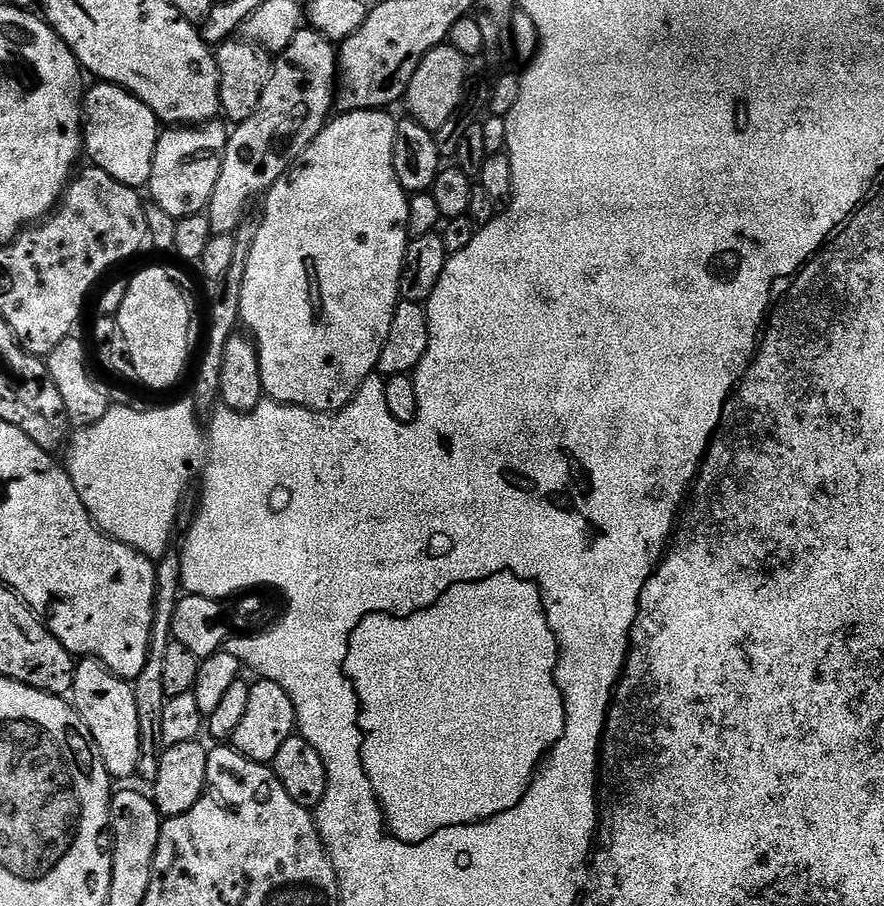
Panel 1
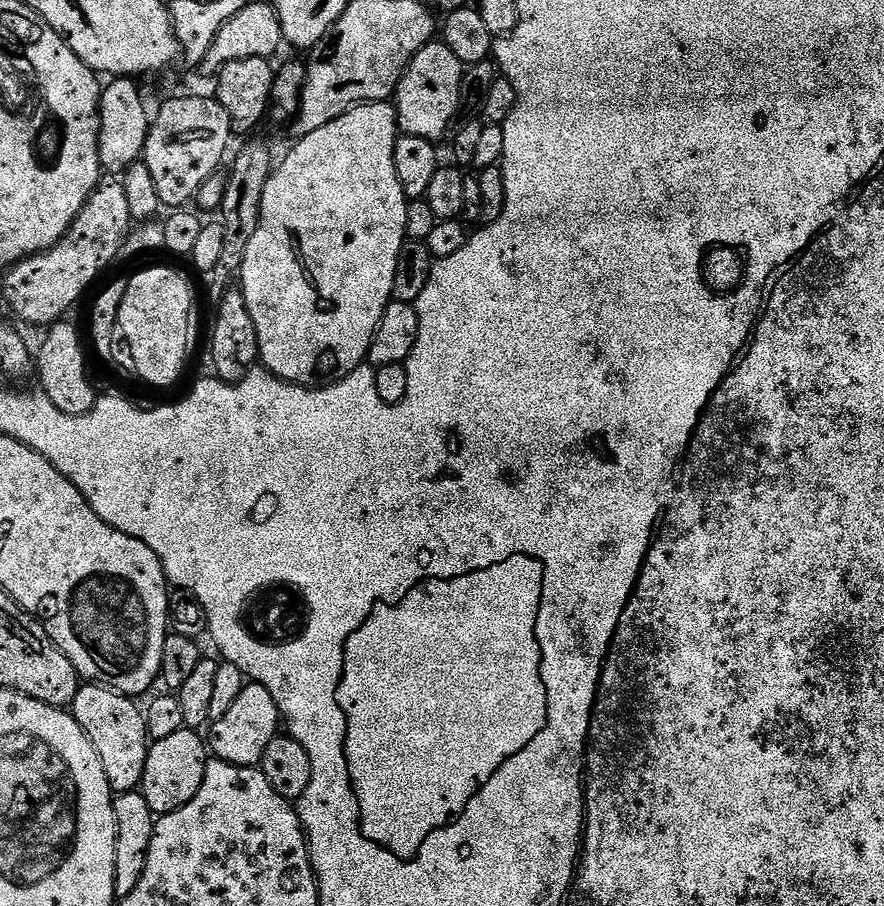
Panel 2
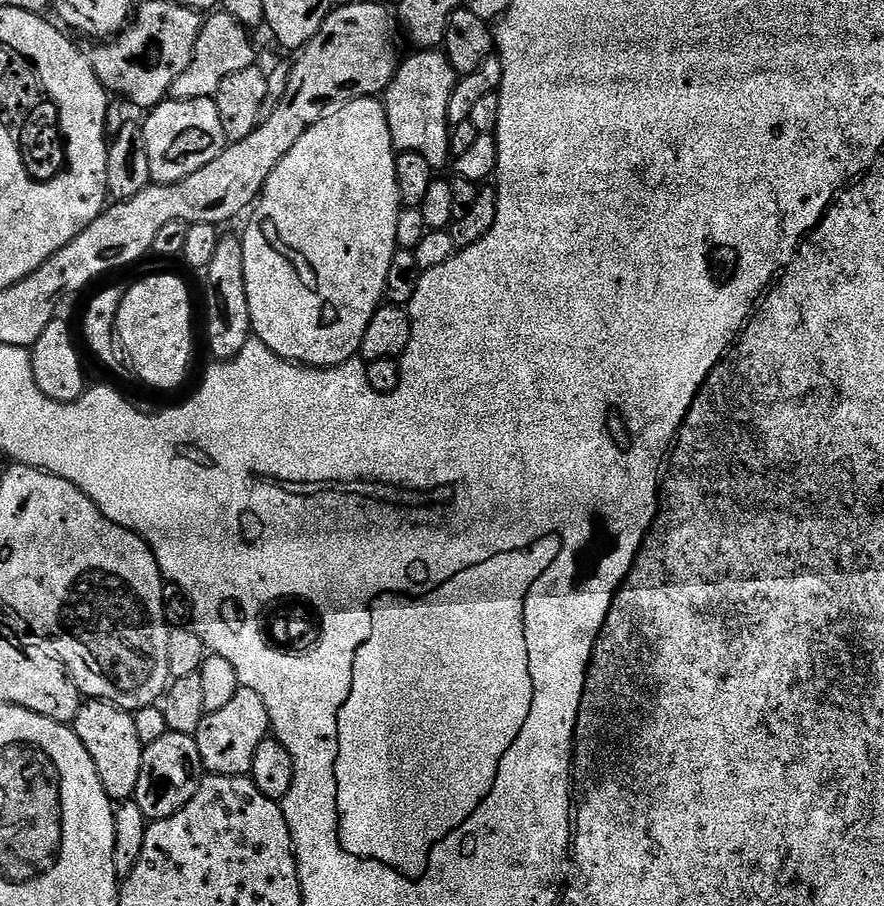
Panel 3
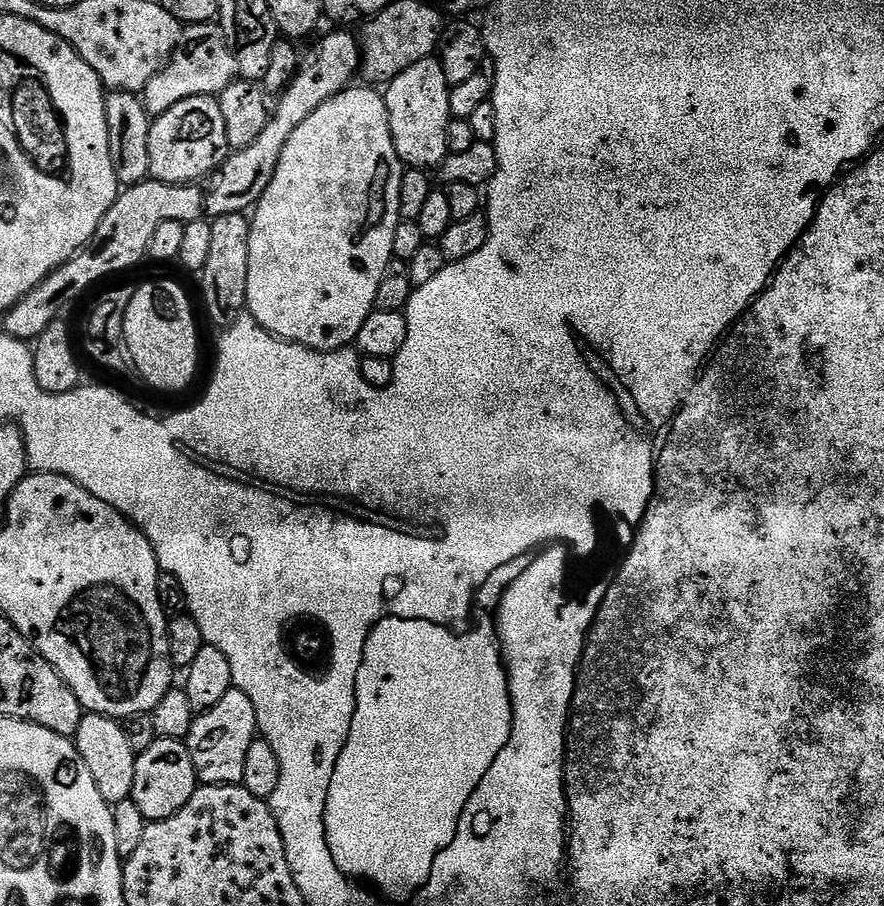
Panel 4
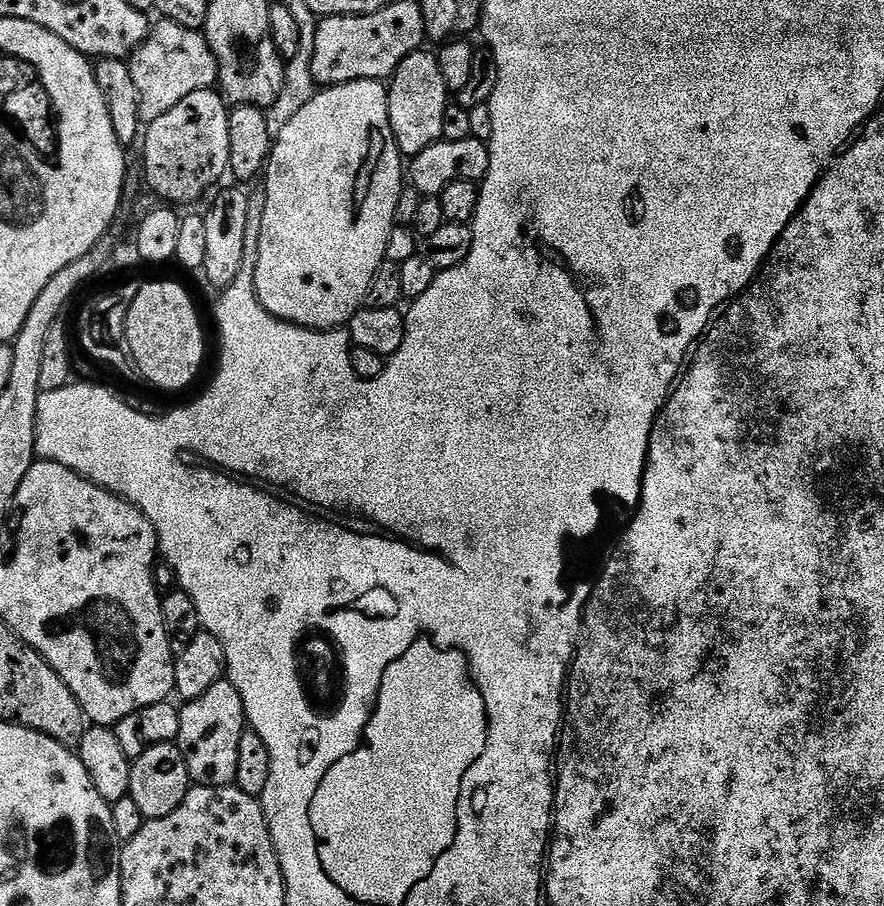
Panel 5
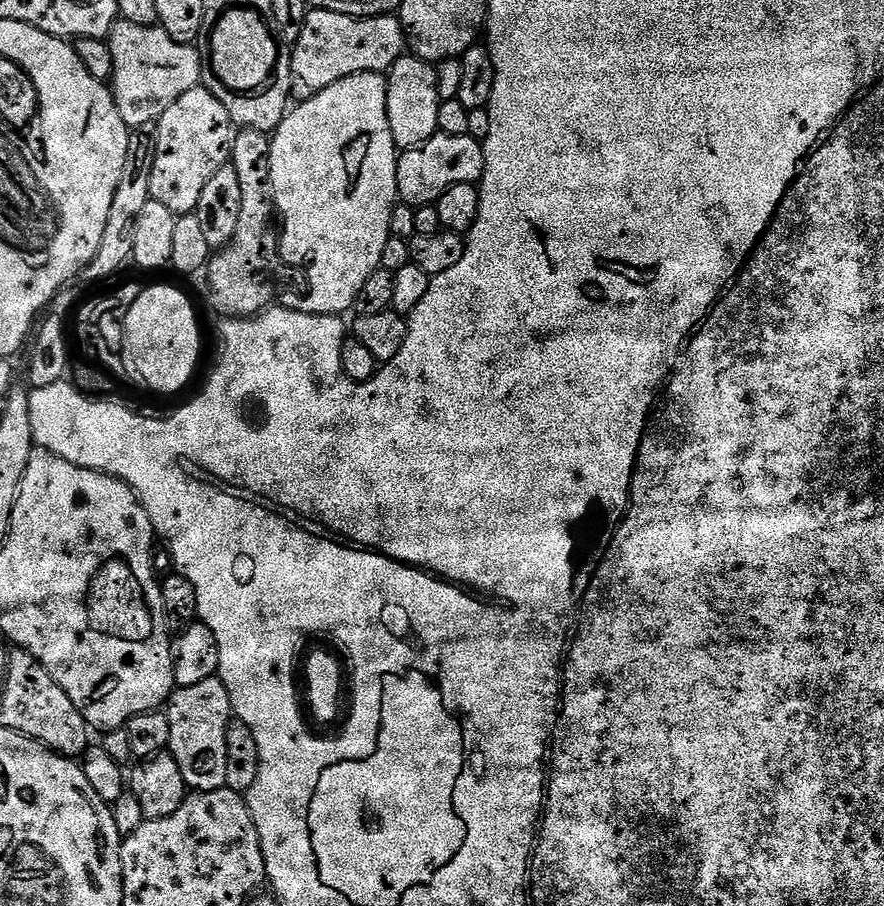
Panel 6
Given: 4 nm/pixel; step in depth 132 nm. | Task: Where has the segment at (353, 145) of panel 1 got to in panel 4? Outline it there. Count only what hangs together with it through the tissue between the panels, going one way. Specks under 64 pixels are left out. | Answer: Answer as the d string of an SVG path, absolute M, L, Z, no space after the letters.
M349 86L334 98L322 102L314 114L310 114L290 134L286 146L280 155L272 180L266 186L264 195L256 201L250 216L250 250L252 251L252 273L246 278L247 315L252 316L270 334L319 352L336 352L339 348L349 347L355 341L362 322L376 308L378 286L386 266L393 260L394 230L400 225L400 187L402 186L402 165L394 150L394 138L390 130L388 107L383 95L372 88Z

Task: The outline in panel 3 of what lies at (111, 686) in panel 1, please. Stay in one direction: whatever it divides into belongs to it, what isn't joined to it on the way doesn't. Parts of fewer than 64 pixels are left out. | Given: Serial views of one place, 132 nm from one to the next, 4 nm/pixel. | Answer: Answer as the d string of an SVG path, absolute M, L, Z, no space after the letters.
M88 698L80 705L74 727L82 746L86 746L86 754L94 758L94 770L98 770L98 778L102 778L102 790L106 790L106 794L114 802L133 799L146 747L138 738L133 713L108 700Z

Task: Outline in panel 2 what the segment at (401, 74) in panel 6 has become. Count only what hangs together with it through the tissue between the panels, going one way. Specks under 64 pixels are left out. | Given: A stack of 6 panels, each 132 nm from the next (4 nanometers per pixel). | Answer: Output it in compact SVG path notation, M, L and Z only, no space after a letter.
M433 42L418 50L396 87L394 107L399 131L405 136L417 136L433 142L440 142L444 135L447 137L456 111L462 108L460 87L465 71L465 65L454 58L454 50L443 42Z

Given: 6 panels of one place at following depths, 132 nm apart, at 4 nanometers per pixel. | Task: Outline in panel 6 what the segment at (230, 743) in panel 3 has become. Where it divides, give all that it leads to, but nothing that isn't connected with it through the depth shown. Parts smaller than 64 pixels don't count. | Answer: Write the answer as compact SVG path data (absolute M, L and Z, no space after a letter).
M219 675L206 678L206 682L198 682L194 686L176 688L168 698L166 705L170 722L170 742L167 751L171 752L174 762L178 762L178 770L182 770L182 778L189 789L197 792L213 792L226 785L226 730L228 723L234 719L230 694L226 694L226 686Z

